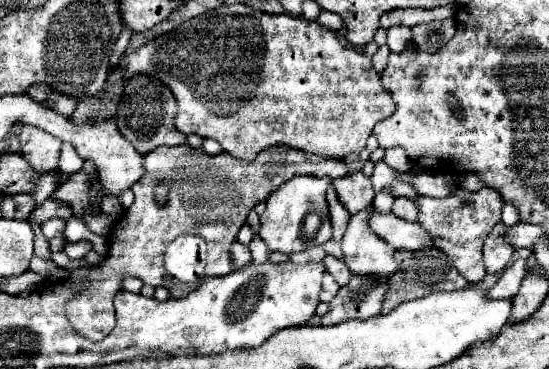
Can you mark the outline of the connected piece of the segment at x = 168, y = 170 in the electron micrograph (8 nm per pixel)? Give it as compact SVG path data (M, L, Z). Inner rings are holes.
M182 144L176 148L156 148L148 152L144 156L144 168L146 174L132 186L136 196L134 204L112 230L108 256L94 268L72 270L68 278L72 286L80 286L80 292L74 292L66 302L68 320L78 334L94 342L102 340L114 328L114 298L122 288L124 274L140 278L150 286L164 286L174 298L184 298L188 292L192 292L192 288L196 288L196 284L180 284L180 280L174 276L171 276L171 281L165 280L166 276L170 276L166 270L166 246L176 236L202 236L208 244L208 262L204 274L224 276L234 270L230 246L256 202L264 202L276 186L284 184L296 174L330 178L348 174L348 166L340 158L312 156L288 146L272 146L260 152L254 160L240 160L228 152L210 156L204 150L194 150L188 144ZM158 184L168 186L166 204L158 204L154 198Z

